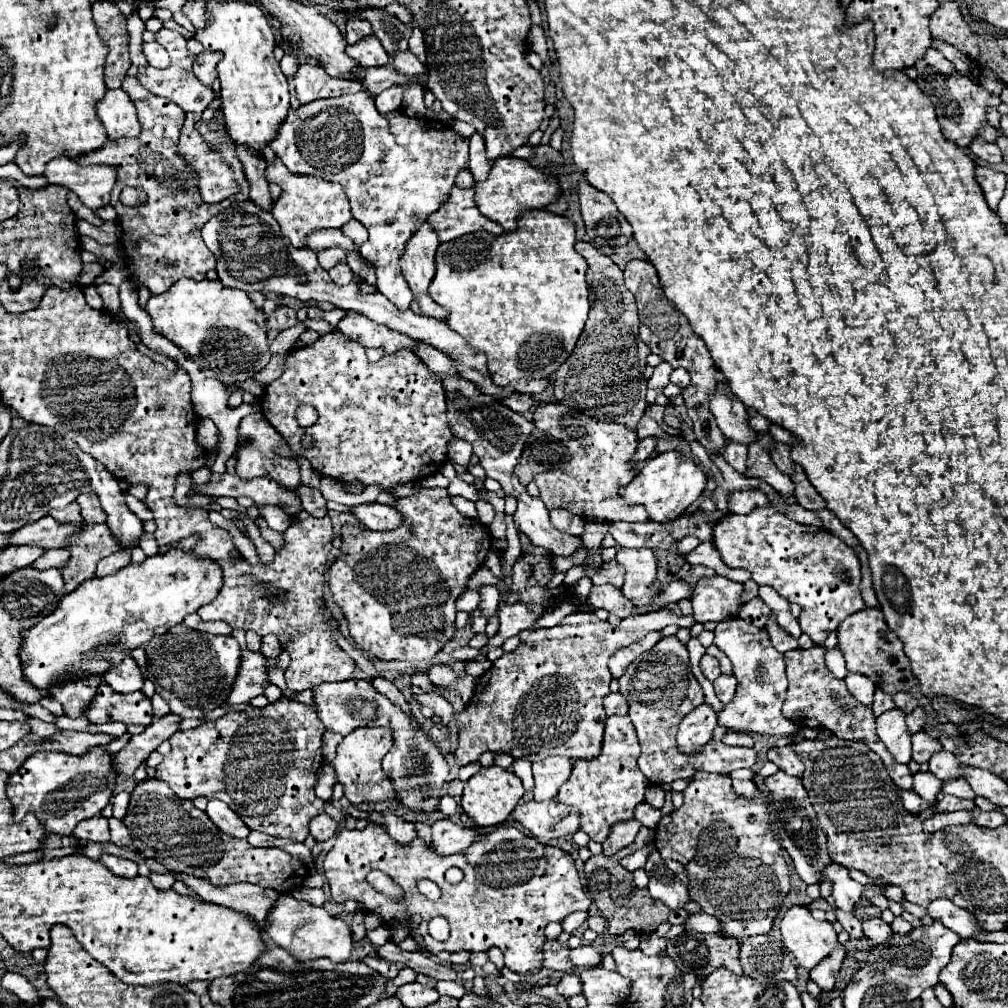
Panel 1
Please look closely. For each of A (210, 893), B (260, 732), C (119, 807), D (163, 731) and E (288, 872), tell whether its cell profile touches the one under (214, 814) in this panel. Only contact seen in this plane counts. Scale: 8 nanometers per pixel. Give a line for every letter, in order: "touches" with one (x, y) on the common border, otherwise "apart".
A: apart
B: touches (233, 811)
C: apart
D: apart
E: touches (220, 828)

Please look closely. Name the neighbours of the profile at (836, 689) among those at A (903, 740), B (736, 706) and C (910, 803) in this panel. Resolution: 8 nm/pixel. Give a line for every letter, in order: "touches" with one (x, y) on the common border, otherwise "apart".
A: touches (886, 747)
B: touches (786, 695)
C: touches (902, 789)

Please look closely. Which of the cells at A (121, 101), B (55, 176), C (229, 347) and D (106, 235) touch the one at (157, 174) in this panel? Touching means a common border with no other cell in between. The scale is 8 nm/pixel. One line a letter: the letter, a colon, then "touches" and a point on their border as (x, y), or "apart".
A: touches (136, 114)
B: touches (104, 164)
C: touches (179, 280)
D: touches (121, 231)

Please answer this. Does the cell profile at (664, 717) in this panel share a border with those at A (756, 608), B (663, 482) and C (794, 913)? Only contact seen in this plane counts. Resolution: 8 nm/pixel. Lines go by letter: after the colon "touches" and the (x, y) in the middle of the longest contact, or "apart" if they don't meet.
A: apart
B: apart
C: apart

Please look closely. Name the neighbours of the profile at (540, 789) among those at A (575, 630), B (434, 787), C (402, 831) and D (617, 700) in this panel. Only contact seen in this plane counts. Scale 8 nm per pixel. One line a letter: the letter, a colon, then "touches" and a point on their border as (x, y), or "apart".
A: touches (554, 755)
B: apart
C: apart
D: apart

